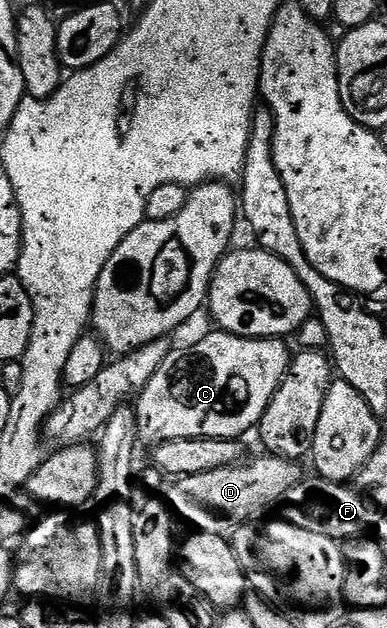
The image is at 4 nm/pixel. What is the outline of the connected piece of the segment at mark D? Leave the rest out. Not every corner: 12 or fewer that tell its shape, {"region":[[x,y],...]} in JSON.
{"region":[[258,460],[172,481],[190,529],[228,537],[280,505],[300,463]]}

